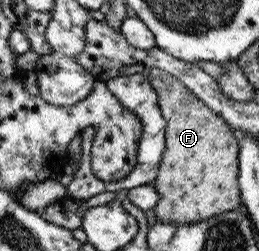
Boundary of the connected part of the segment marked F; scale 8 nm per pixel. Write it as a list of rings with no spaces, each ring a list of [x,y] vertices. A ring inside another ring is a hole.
[[[152,67],[145,71],[148,82],[157,94],[158,106],[165,120],[165,148],[158,164],[152,187],[158,194],[152,220],[170,221],[176,225],[207,219],[221,212],[236,210],[241,204],[237,183],[238,139],[232,128],[210,110],[197,96],[194,96],[176,77],[162,69]]]

